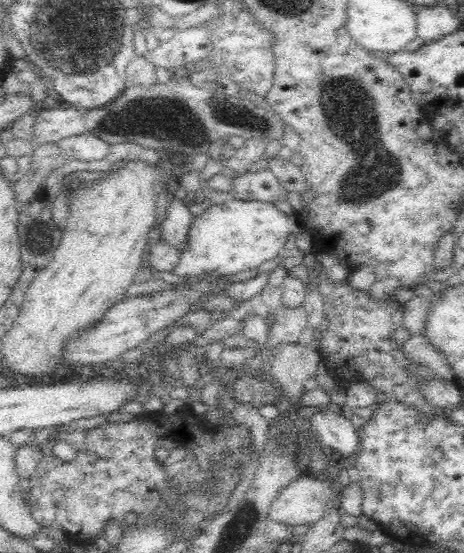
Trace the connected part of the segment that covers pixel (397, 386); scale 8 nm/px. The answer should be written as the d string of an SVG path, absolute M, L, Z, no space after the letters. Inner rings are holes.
M301 264L291 269L288 274L294 274L305 282L305 286L310 286L322 294L324 298L323 306L325 313L329 315L331 324L325 331L320 341L323 351L320 351L322 360L327 363L327 367L334 379L338 382L346 382L346 387L352 380L366 380L378 390L377 405L386 400L398 400L404 404L416 406L424 414L433 414L440 409L430 405L417 389L419 378L406 374L402 371L404 366L412 364L408 358L404 358L401 351L401 344L390 339L391 333L403 327L402 311L403 306L398 303L384 303L385 299L370 300L366 291L358 292L348 283L332 284L324 275L324 268L318 272L318 280L310 282L309 272Z

